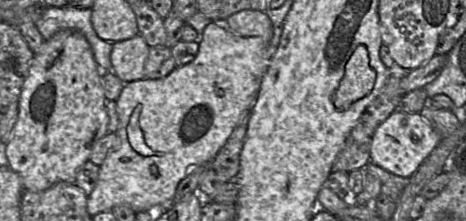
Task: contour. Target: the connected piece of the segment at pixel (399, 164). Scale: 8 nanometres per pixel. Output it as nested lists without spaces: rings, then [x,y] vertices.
[[[398,109],[376,128],[370,148],[370,162],[394,175],[410,178],[441,140],[419,113],[406,113]]]

